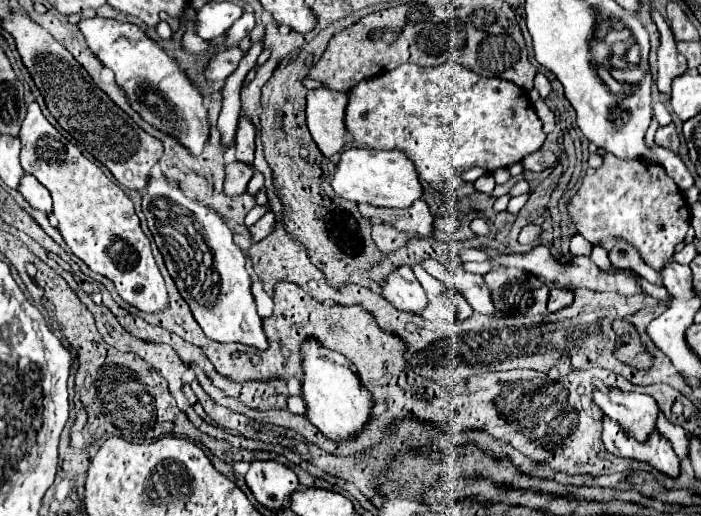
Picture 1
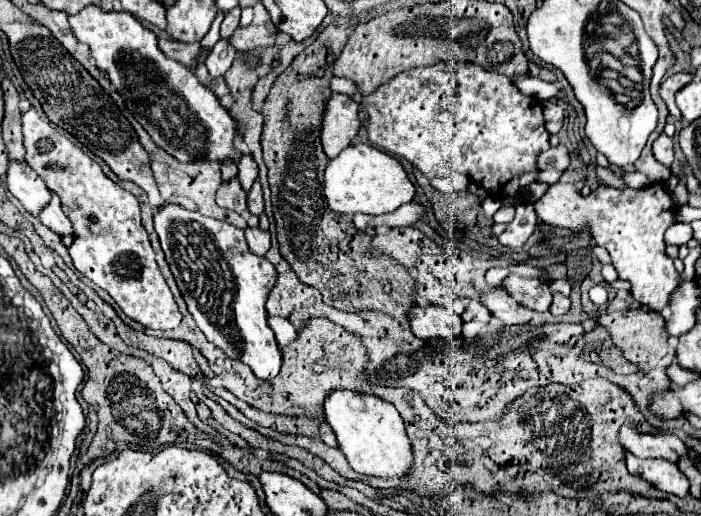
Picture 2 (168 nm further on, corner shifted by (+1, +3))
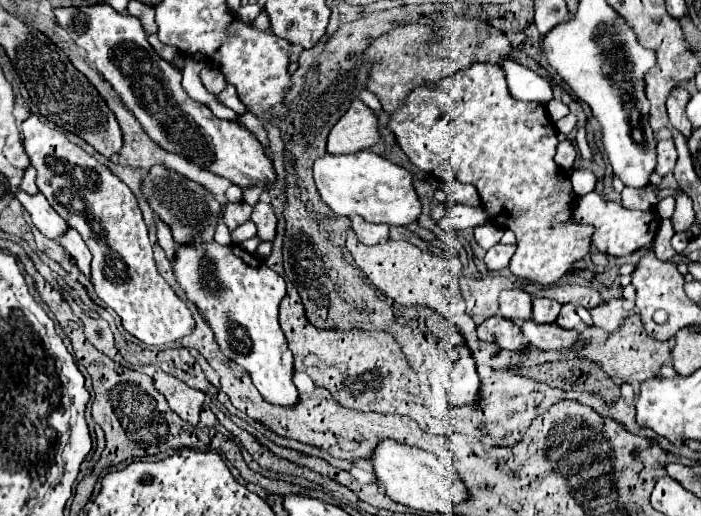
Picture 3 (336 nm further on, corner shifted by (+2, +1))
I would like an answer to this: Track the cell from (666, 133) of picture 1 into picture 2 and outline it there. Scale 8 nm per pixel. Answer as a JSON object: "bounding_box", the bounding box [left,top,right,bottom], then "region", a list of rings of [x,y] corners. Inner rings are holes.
{"bounding_box":[653,134,673,166],"region":[[[661,134],[653,142],[653,154],[661,164],[671,166],[671,162],[673,162],[673,140],[667,134]]]}

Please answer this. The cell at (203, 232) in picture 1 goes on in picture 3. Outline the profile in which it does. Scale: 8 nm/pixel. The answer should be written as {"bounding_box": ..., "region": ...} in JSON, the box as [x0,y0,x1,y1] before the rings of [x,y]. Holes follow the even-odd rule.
{"bounding_box":[172,240,298,406],"region":[[[214,240],[176,244],[172,266],[176,282],[186,298],[198,306],[222,354],[250,374],[268,402],[292,406],[298,398],[298,390],[292,384],[294,360],[278,324],[278,304],[286,296],[284,278],[242,246],[222,246]]]}

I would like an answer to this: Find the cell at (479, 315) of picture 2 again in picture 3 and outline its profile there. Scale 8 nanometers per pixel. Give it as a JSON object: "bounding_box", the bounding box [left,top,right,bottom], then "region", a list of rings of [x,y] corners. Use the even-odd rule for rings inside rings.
{"bounding_box":[478,316,528,350],"region":[[[490,316],[486,318],[478,328],[478,338],[486,342],[498,342],[506,350],[520,350],[528,346],[526,338],[520,334],[518,326],[502,316]]]}

